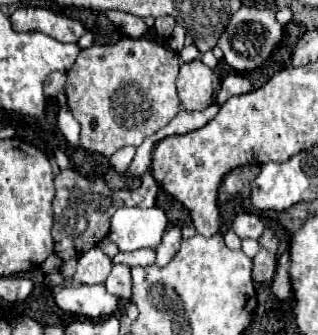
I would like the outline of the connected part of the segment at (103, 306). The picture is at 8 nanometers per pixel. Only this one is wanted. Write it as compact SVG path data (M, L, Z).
M83 284L83 286L65 286L59 292L55 292L55 304L63 312L99 318L109 316L115 310L117 298L111 296L103 284L95 286Z

